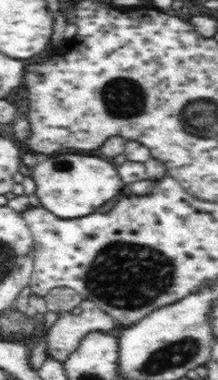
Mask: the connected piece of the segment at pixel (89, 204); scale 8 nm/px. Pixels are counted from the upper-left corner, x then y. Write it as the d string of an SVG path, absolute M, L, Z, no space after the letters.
M75 154L53 156L32 166L31 171L36 184L35 194L42 207L63 219L79 218L97 212L101 204L105 204L117 194L121 195L127 187L121 181L120 175L117 176L115 165L97 156L75 156Z

